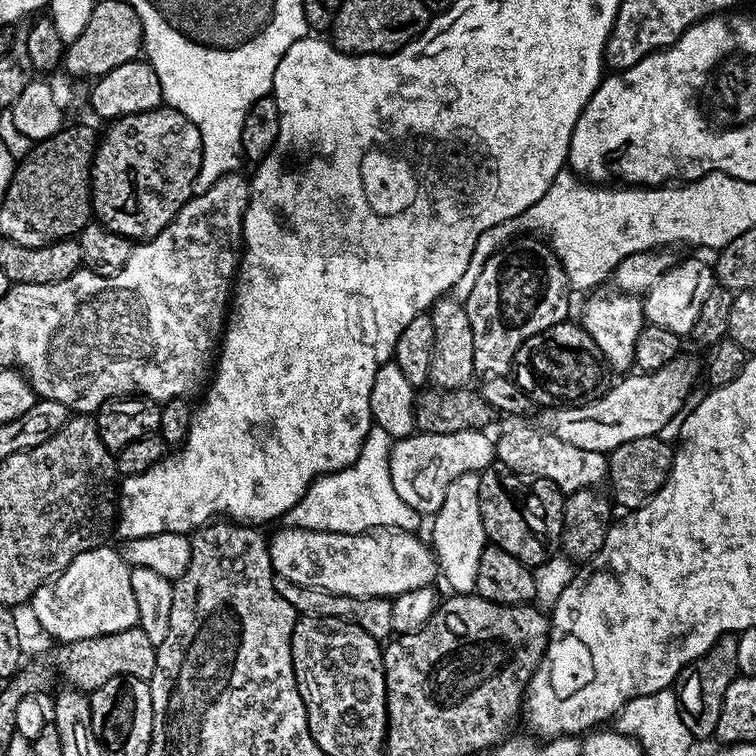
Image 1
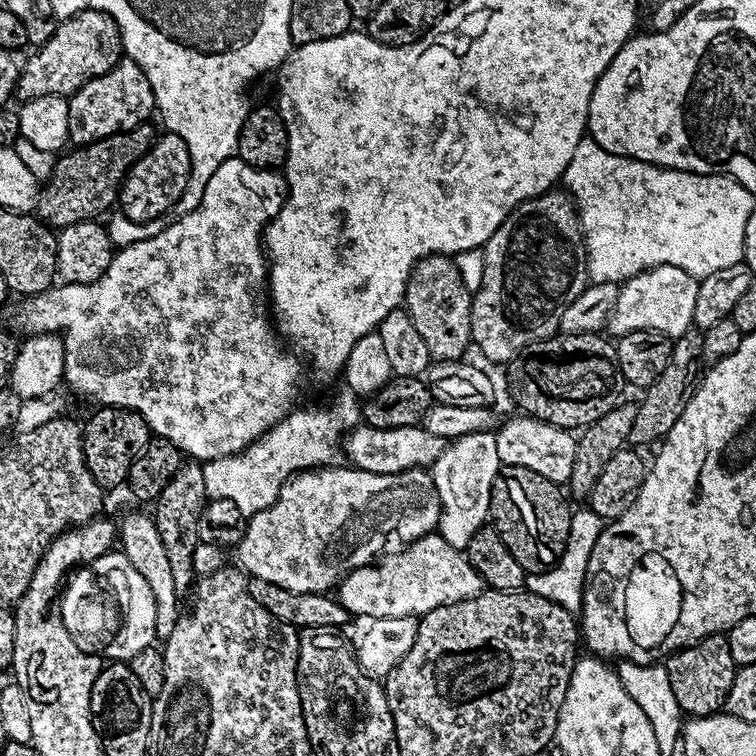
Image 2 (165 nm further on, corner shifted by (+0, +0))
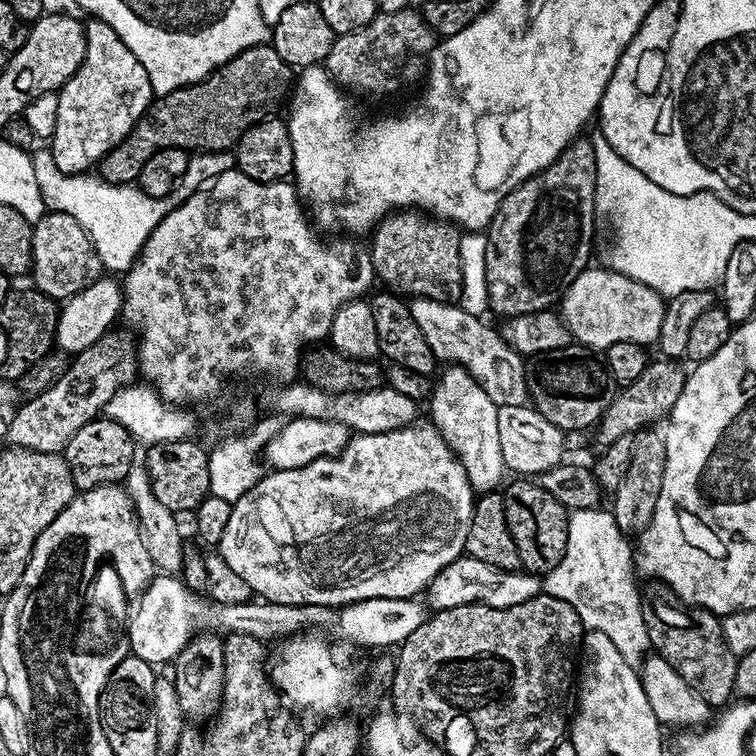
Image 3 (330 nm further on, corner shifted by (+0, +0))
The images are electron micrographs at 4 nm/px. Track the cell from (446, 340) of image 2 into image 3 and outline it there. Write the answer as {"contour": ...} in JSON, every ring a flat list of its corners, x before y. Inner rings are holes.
{"contour":[[397,210,389,212,371,233,372,266,377,277,385,280,389,289,397,293,409,292,409,297,456,298,462,290,462,266,460,265,460,238,462,232,457,225,419,210]]}

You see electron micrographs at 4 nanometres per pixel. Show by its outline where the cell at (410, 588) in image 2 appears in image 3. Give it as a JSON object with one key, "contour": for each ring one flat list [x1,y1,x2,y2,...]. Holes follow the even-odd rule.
{"contour":[[465,554,450,562,450,566,446,566,433,578,430,585,431,592,430,604,436,610,463,604,485,604,495,608,505,608,518,606,518,602,526,602,541,595,542,580,539,575,523,570,507,572,498,570,494,566,486,566,486,562,478,562,478,558]]}

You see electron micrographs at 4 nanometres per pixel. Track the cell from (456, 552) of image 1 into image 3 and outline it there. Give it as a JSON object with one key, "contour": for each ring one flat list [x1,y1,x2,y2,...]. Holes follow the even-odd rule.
{"contour":[[457,366,444,369,444,373,439,373,440,381,435,381,430,392,431,423,462,462,473,493,491,492,499,485,496,483,506,476,502,446,498,442,498,407,466,369]]}

